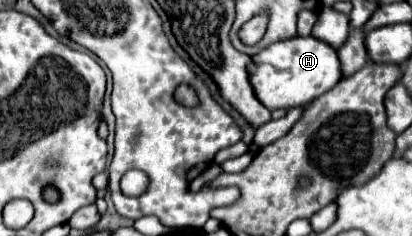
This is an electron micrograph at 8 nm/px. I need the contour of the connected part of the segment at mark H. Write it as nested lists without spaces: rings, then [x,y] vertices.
[[[306,36],[306,38],[292,38],[282,40],[260,54],[252,56],[252,64],[248,66],[250,72],[250,84],[254,86],[258,98],[262,104],[266,104],[268,110],[276,108],[298,108],[314,98],[322,96],[324,92],[332,90],[340,82],[340,58],[338,48],[328,46],[326,42]]]

